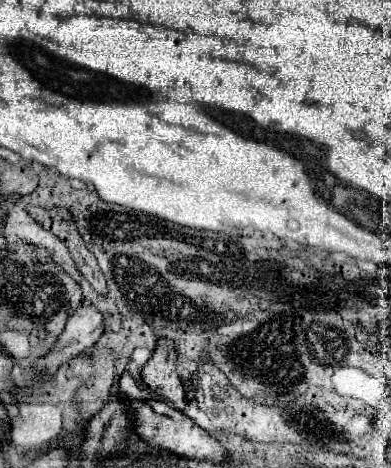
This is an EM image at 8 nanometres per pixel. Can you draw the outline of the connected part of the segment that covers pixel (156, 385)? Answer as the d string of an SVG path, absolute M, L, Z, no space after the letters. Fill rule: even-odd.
M161 339L157 343L153 357L141 371L141 381L149 389L159 391L163 399L171 401L179 411L183 411L185 389L183 389L183 381L175 367L175 347L169 339Z

